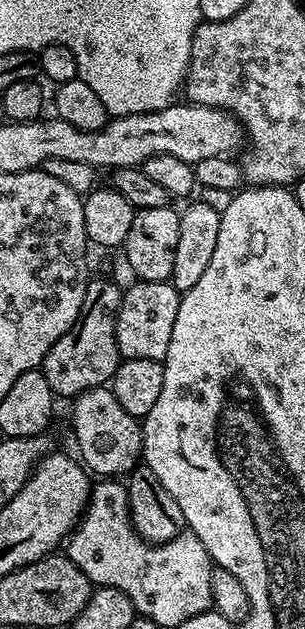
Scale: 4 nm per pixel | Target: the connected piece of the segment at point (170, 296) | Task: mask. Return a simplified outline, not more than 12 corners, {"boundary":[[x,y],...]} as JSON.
{"boundary":[[170,281],[125,286],[122,359],[163,362],[180,293]]}

